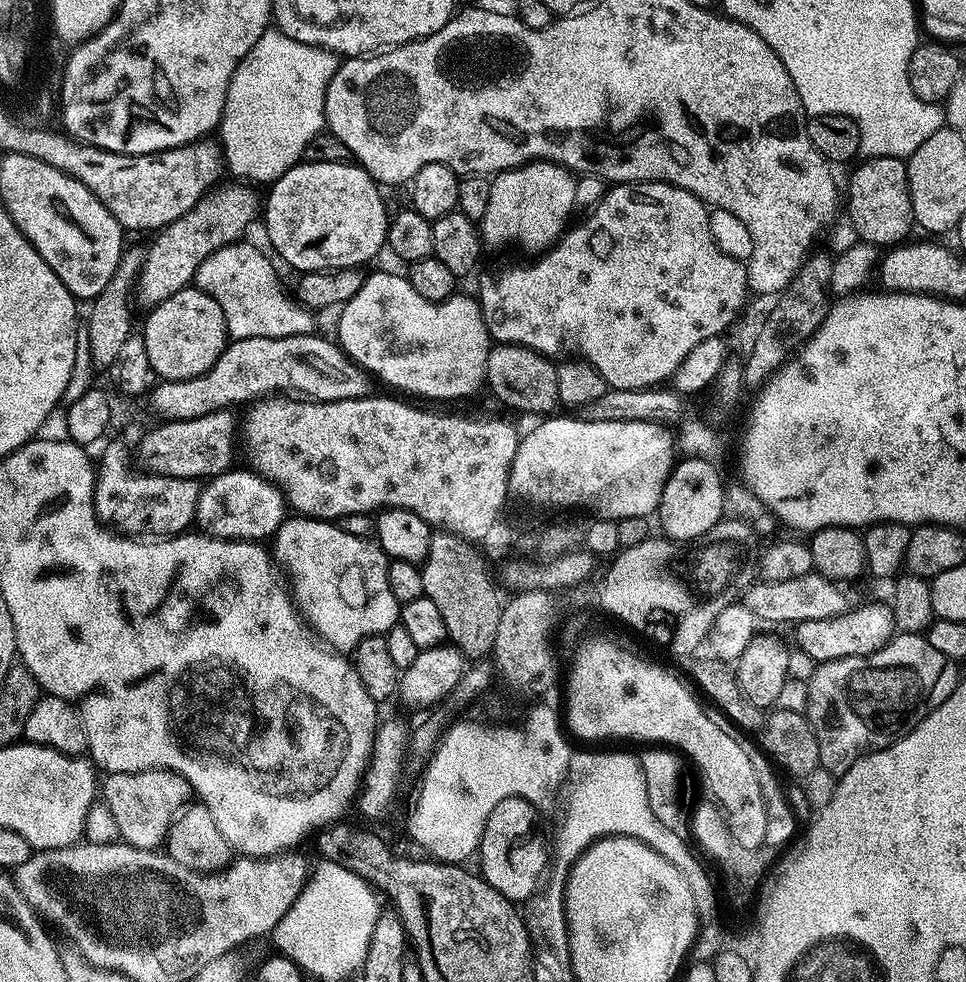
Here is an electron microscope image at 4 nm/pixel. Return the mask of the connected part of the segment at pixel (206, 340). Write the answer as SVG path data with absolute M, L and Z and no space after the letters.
M187 286L149 311L142 335L150 366L161 381L189 380L214 366L230 343L222 306L201 288Z

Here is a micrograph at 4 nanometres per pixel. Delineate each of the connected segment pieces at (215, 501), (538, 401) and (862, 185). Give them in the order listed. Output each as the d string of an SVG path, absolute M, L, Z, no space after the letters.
M229 470L220 476L211 477L203 485L200 492L200 501L196 507L195 523L209 536L218 536L221 540L251 540L253 542L264 542L275 537L276 531L283 526L286 513L286 499L284 493L271 480L265 480L259 471L236 472Z
M496 344L488 353L486 384L487 387L492 387L493 394L508 408L517 408L520 412L552 414L560 404L556 370L557 365L539 352L517 344Z
M873 156L863 162L855 165L848 192L846 188L846 208L848 204L848 216L860 235L857 237L873 246L899 245L914 228L907 163L898 156Z

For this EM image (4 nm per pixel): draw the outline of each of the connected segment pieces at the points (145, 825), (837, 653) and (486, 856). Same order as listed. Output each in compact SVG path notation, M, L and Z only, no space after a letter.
M161 768L156 772L110 772L102 780L102 803L110 806L110 811L118 822L121 841L133 844L135 848L159 849L165 843L168 827L172 825L181 809L189 803L192 795L192 788L186 782L186 778L182 778L177 772L167 772Z
M887 603L851 607L840 616L822 618L821 621L802 621L795 625L796 645L815 662L837 660L847 656L869 656L886 646L896 632L892 609Z
M517 796L502 798L502 802L490 810L490 818L486 818L486 826L482 830L478 861L484 875L483 883L513 902L527 902L535 895L550 864L550 848L536 833L534 812L533 805L527 800Z

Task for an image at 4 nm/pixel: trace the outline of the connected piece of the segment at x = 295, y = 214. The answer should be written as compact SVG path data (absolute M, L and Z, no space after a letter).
M301 162L295 164L290 171L286 174L282 174L282 178L278 178L276 183L267 189L268 201L266 201L265 204L263 201L262 204L262 216L264 212L264 228L268 231L269 242L272 243L273 249L271 248L271 251L275 253L277 257L280 255L290 267L297 268L297 273L300 274L326 272L337 268L359 269L361 267L360 264L366 263L367 260L374 259L375 256L379 254L380 248L382 252L388 238L390 212L387 212L387 210L384 209L384 196L380 191L382 191L381 185L373 180L366 169L360 167L360 165L355 162L345 162L343 164L335 164L334 162L318 162L317 164L310 164Z

